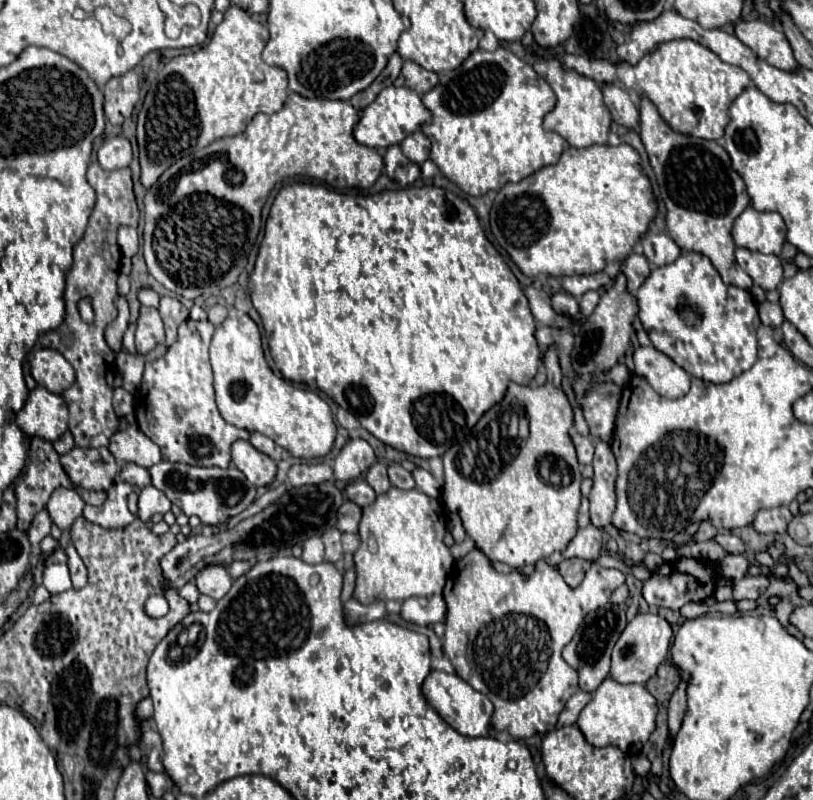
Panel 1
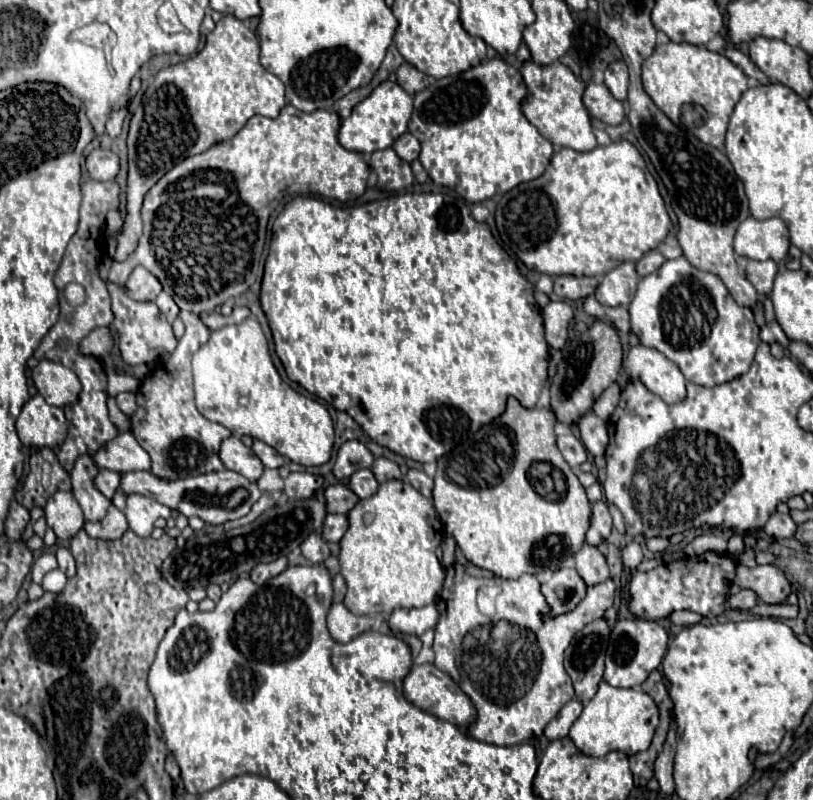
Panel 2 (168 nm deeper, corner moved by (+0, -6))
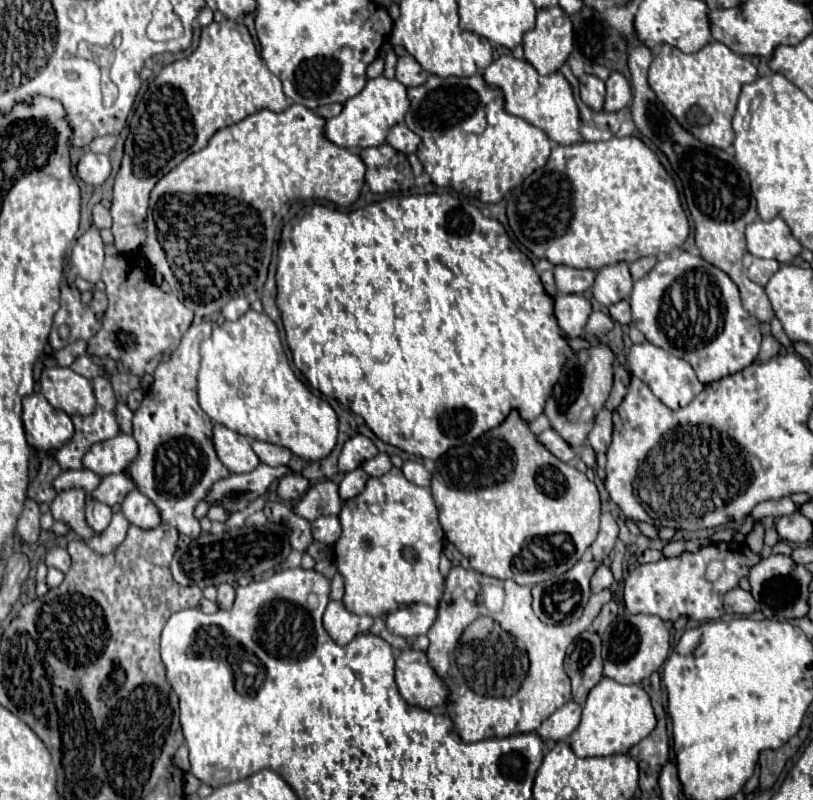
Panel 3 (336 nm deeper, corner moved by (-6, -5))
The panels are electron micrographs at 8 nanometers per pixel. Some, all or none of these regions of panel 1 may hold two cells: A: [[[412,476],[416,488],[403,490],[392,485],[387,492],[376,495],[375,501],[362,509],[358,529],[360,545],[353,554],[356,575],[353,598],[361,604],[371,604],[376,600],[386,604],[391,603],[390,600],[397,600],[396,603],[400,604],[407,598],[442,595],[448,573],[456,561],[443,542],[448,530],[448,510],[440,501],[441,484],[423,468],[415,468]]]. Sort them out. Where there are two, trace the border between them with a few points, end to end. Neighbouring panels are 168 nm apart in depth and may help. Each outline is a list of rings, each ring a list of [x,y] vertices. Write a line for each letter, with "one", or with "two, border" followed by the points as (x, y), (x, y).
A: two, border (416, 488), (432, 498), (439, 499)

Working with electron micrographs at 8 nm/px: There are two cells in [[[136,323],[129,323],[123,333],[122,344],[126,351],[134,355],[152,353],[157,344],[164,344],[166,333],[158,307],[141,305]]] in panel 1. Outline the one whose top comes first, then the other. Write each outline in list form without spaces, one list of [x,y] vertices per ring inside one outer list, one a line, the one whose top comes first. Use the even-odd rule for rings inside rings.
[[[140,307],[134,332],[135,349],[138,355],[147,355],[152,353],[157,344],[164,344],[166,333],[158,307]]]
[[[129,323],[126,332],[123,333],[122,344],[123,348],[131,354],[138,355],[135,349],[134,332],[136,329],[136,323]]]

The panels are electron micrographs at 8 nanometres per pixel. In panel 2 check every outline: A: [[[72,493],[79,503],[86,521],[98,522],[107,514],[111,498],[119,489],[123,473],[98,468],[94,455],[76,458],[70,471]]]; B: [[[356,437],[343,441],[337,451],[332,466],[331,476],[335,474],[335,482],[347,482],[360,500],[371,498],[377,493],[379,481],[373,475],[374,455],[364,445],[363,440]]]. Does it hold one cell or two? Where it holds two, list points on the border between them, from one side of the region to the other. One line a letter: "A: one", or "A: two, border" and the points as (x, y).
A: two, border (100, 469), (94, 479), (94, 485), (110, 499)
B: two, border (370, 469), (358, 469), (347, 481)

